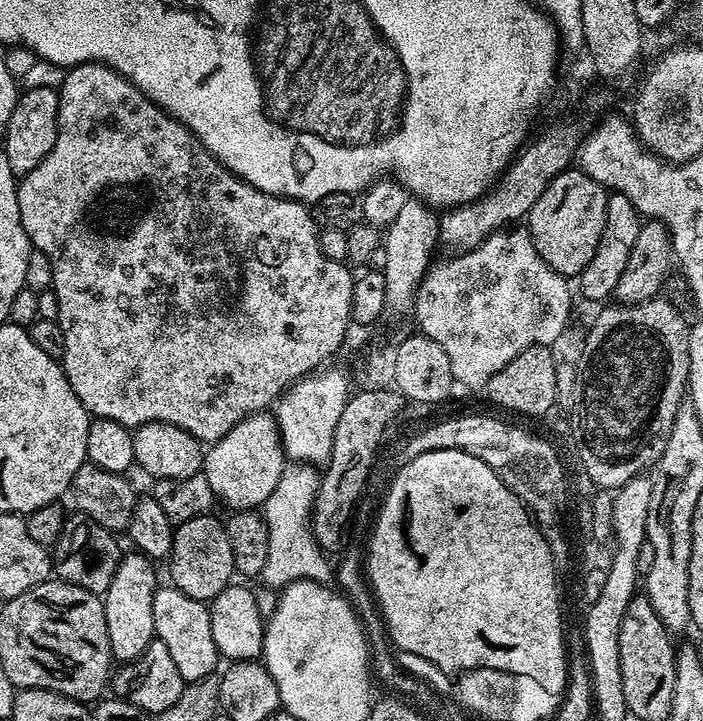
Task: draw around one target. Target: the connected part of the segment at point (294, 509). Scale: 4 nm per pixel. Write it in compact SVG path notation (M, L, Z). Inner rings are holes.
M288 466L281 474L273 493L262 505L262 515L268 521L269 552L262 573L265 580L275 590L283 589L293 580L314 580L328 582L333 579L333 565L328 565L326 552L316 544L312 530L313 504L319 490L321 477L312 476L308 466Z

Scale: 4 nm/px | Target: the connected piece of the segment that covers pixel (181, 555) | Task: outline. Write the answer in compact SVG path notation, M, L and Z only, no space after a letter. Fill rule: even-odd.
M203 515L175 525L172 551L166 557L171 587L190 598L205 602L212 601L223 588L227 588L234 576L233 554L229 545L224 540L222 542L212 537L208 519L207 515Z

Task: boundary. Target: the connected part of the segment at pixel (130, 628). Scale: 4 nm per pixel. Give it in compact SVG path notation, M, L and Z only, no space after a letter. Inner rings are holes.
M143 554L136 556L121 555L116 573L110 586L103 592L104 613L106 614L106 630L110 634L112 654L117 661L137 660L150 646L156 634L152 603L158 587L156 572L152 569L153 561Z

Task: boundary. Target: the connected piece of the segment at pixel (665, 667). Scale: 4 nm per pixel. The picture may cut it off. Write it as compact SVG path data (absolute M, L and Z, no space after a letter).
M637 594L630 606L626 606L618 634L620 669L626 684L650 684L646 686L648 690L658 690L660 686L664 692L668 692L670 684L674 684L676 673L676 648L671 639L673 637L662 626L658 614L654 614L654 606L650 606L647 595Z

